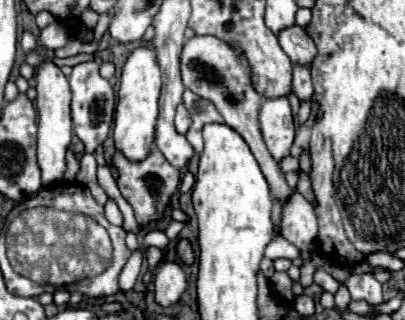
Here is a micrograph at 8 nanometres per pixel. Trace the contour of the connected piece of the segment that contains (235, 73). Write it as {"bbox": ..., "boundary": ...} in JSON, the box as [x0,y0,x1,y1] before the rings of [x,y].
{"bbox":[180,36,292,204],"boundary":[[[194,36],[184,44],[180,66],[182,66],[184,86],[202,98],[208,98],[218,108],[224,122],[246,140],[246,144],[250,146],[250,150],[254,152],[258,164],[262,168],[266,182],[270,184],[272,198],[286,204],[292,190],[284,180],[284,172],[280,170],[280,164],[274,162],[274,158],[270,156],[270,152],[262,140],[262,132],[260,132],[260,124],[258,124],[258,110],[260,110],[262,98],[254,92],[254,88],[250,88],[250,70],[248,70],[246,60],[238,58],[236,52],[226,42],[222,42],[214,36]]]}

